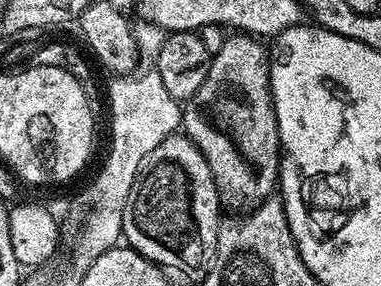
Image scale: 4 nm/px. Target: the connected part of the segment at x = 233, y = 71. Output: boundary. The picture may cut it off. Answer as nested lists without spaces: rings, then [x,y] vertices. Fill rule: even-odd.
[[[254,35],[228,36],[221,51],[211,58],[205,83],[183,109],[182,132],[205,155],[226,208],[254,207],[268,200],[279,184],[281,150],[271,98],[271,58],[268,46],[263,45]]]

